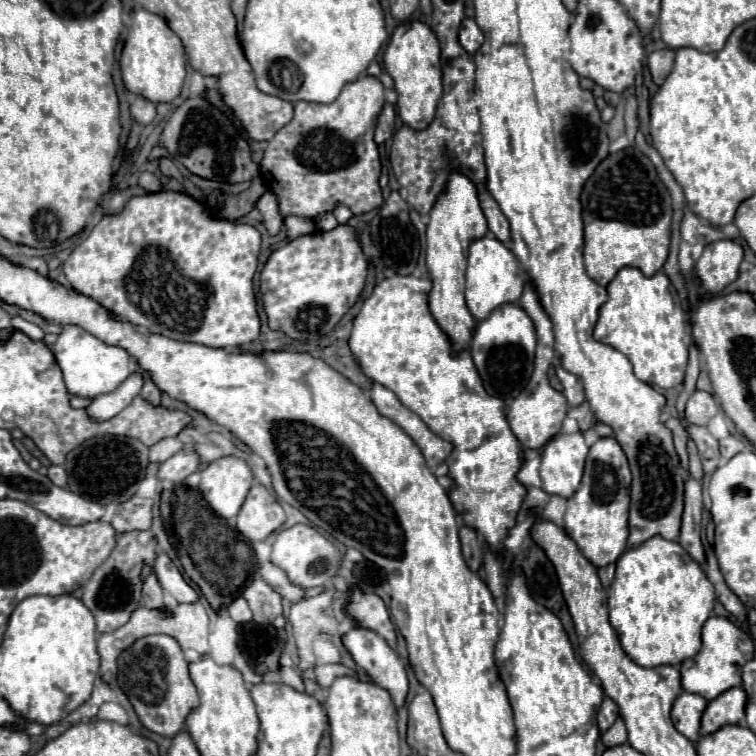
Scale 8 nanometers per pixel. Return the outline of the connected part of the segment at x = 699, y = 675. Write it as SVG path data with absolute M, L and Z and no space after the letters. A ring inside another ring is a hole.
M712 615L702 627L702 649L682 663L682 687L688 693L698 693L706 701L712 701L726 689L742 685L742 665L750 659L754 659L752 639L726 617Z

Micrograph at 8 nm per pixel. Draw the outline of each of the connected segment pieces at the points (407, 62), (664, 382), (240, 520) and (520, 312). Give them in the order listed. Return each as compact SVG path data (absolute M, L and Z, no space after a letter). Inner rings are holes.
M404 21L400 23L384 51L384 69L394 79L398 93L398 115L412 129L420 131L434 119L436 105L442 97L442 69L440 69L440 43L428 23Z
M624 267L606 289L608 301L600 307L594 339L624 353L640 381L650 381L664 389L682 383L688 365L686 313L676 303L670 279L662 271L646 277L640 269Z
M254 485L238 513L236 530L246 537L259 562L272 563L272 547L286 523L286 509L262 485Z
M514 303L500 305L488 319L478 323L470 343L470 355L486 393L500 397L504 401L516 399L532 377L534 349L536 349L536 331L532 319L520 305Z

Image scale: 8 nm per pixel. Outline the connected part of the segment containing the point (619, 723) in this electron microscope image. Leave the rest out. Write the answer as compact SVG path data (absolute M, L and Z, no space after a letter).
M618 717L616 723L606 733L602 733L602 743L606 747L614 747L614 745L622 745L626 741L628 741L628 729L624 725L624 719Z

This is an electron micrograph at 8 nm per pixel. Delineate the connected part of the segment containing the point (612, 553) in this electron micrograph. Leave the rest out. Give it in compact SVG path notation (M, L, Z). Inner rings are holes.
M614 437L598 439L588 453L582 485L566 503L564 529L576 541L584 557L596 565L606 567L626 551L628 539L628 507L630 507L630 467L628 459Z

